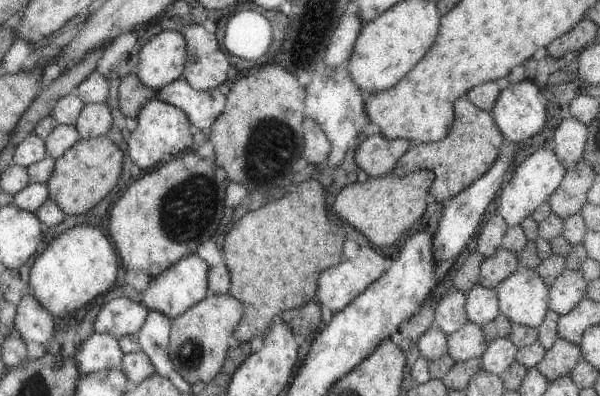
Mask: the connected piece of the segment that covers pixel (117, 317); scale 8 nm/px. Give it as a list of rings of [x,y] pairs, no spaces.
[[[125,297],[114,298],[99,309],[93,321],[93,330],[117,338],[122,355],[137,352],[138,342],[135,334],[148,313],[139,302]]]

